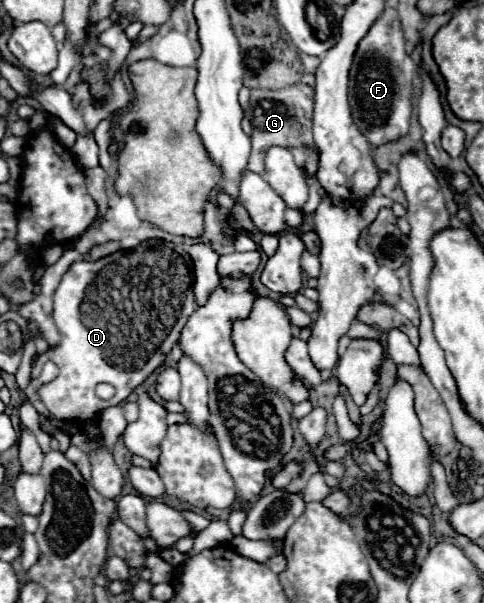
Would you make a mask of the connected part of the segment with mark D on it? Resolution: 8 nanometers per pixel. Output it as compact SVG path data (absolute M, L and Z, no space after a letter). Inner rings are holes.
M148 240L142 242L136 250L120 250L96 262L74 262L54 292L54 324L60 332L60 344L50 346L44 354L40 354L38 364L32 370L32 378L38 378L42 366L48 360L60 368L58 378L40 386L40 398L44 406L58 420L96 424L100 412L124 402L130 392L166 360L194 310L196 302L192 296L192 260L180 244ZM100 382L108 382L116 388L112 400L100 400L94 394L94 388Z

